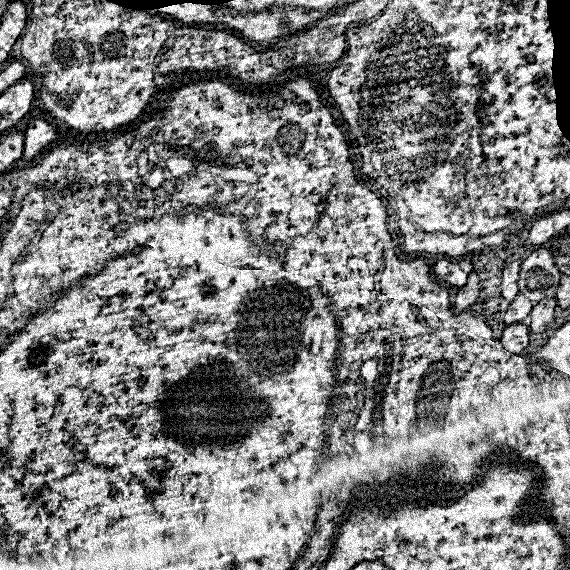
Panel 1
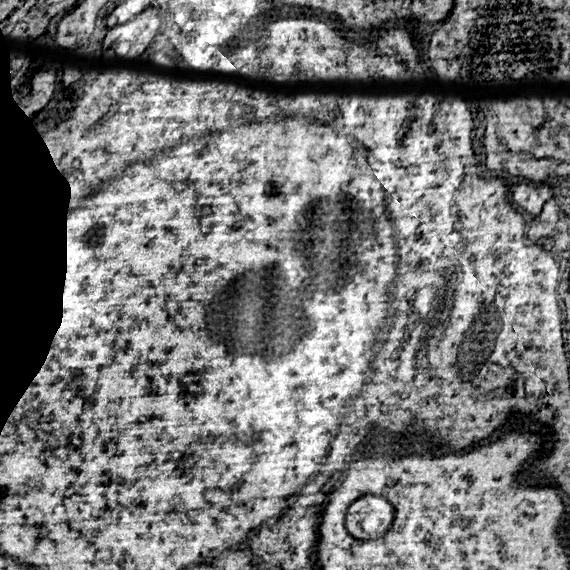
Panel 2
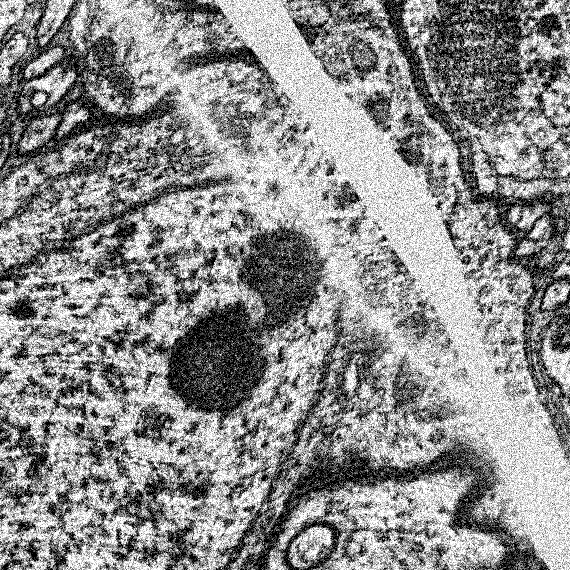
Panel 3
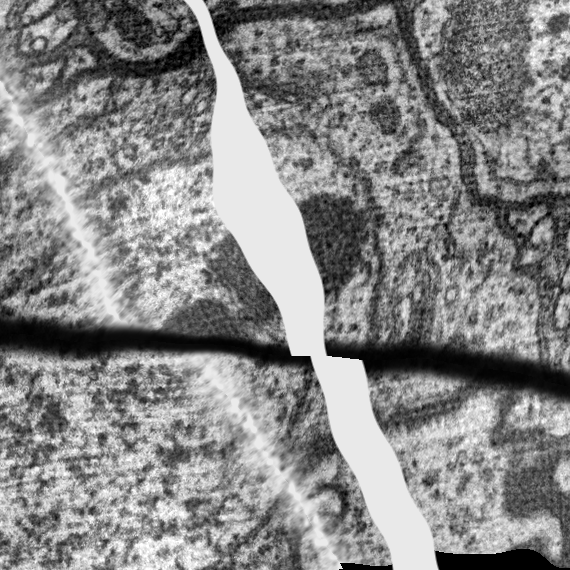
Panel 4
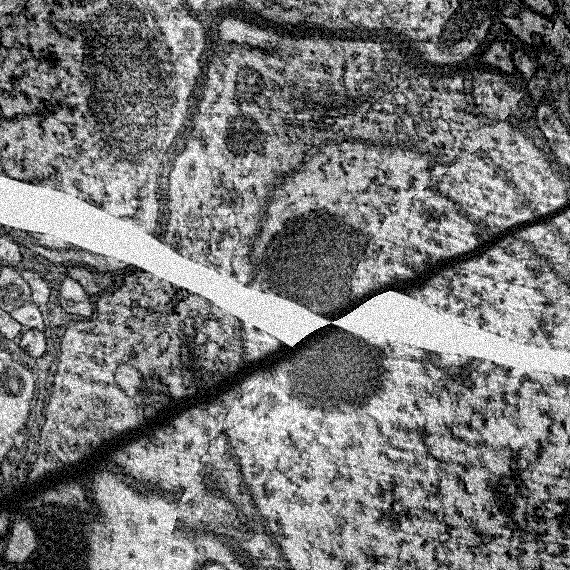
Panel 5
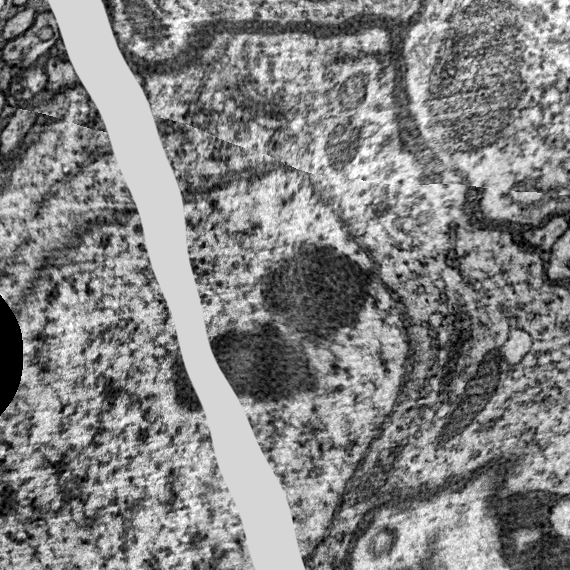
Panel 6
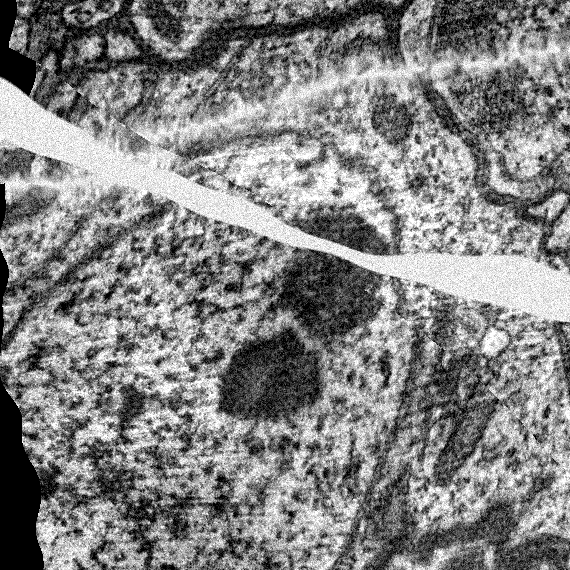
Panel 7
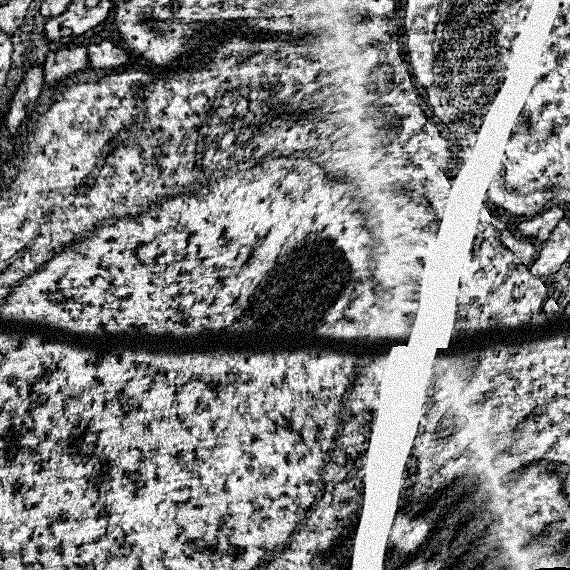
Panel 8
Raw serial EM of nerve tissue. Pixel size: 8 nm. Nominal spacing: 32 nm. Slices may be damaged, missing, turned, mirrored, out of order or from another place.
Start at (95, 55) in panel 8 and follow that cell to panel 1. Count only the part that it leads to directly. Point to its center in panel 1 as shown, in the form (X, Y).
(41, 133)

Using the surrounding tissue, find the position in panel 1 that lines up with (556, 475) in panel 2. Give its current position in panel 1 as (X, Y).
(547, 513)

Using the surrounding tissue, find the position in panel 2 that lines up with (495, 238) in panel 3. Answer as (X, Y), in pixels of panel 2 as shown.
(505, 218)

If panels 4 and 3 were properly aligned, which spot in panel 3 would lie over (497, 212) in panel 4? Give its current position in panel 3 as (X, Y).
(498, 208)

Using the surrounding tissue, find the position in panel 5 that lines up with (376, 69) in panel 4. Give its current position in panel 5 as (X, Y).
(246, 88)

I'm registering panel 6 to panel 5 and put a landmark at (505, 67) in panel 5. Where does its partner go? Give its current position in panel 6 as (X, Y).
(54, 88)

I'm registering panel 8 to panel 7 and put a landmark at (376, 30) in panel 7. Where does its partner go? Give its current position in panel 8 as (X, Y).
(381, 7)

